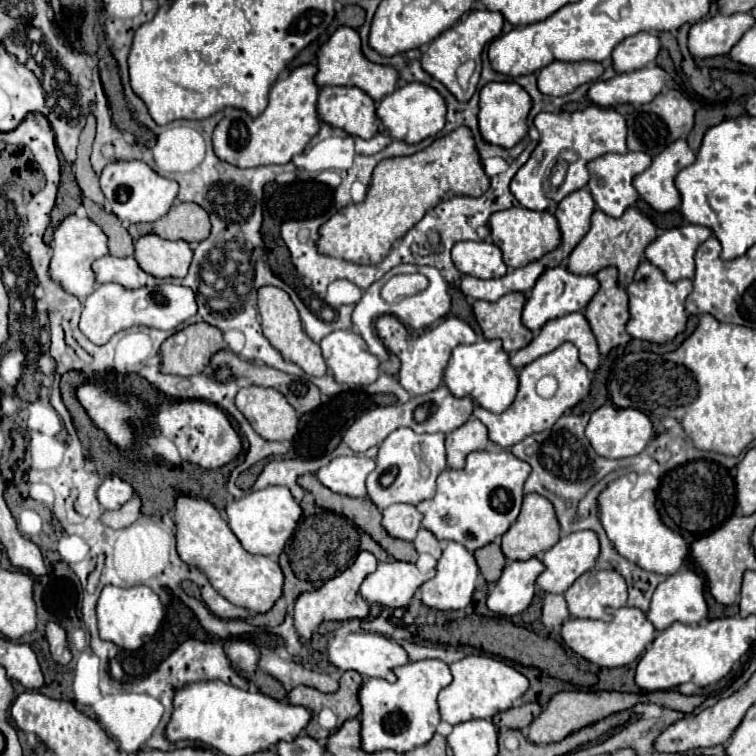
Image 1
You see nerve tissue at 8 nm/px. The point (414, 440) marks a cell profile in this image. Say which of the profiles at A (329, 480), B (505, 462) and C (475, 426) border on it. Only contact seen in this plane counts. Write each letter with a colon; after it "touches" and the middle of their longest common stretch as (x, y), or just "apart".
A: touches (367, 476)
B: touches (435, 487)
C: touches (445, 451)

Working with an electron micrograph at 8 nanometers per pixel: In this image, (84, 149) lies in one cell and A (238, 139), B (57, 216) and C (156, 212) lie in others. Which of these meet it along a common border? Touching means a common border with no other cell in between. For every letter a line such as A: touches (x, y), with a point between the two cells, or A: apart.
A: apart
B: touches (76, 181)
C: touches (102, 191)

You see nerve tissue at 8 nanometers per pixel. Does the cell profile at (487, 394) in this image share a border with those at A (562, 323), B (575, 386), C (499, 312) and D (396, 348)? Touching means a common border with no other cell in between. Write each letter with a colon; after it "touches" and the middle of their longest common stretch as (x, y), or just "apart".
A: touches (511, 364)
B: touches (508, 405)
C: touches (501, 344)
D: touches (450, 357)

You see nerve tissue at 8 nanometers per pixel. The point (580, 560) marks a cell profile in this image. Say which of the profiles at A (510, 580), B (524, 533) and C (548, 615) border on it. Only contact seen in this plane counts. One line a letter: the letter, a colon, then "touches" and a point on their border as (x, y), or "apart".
A: touches (541, 572)
B: touches (551, 546)
C: touches (553, 593)

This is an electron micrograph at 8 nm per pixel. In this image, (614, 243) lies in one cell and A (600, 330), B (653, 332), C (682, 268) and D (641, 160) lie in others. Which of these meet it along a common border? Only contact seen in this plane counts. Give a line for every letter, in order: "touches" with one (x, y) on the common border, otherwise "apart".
A: touches (617, 274)
B: touches (634, 273)
C: touches (648, 245)
D: touches (613, 216)

